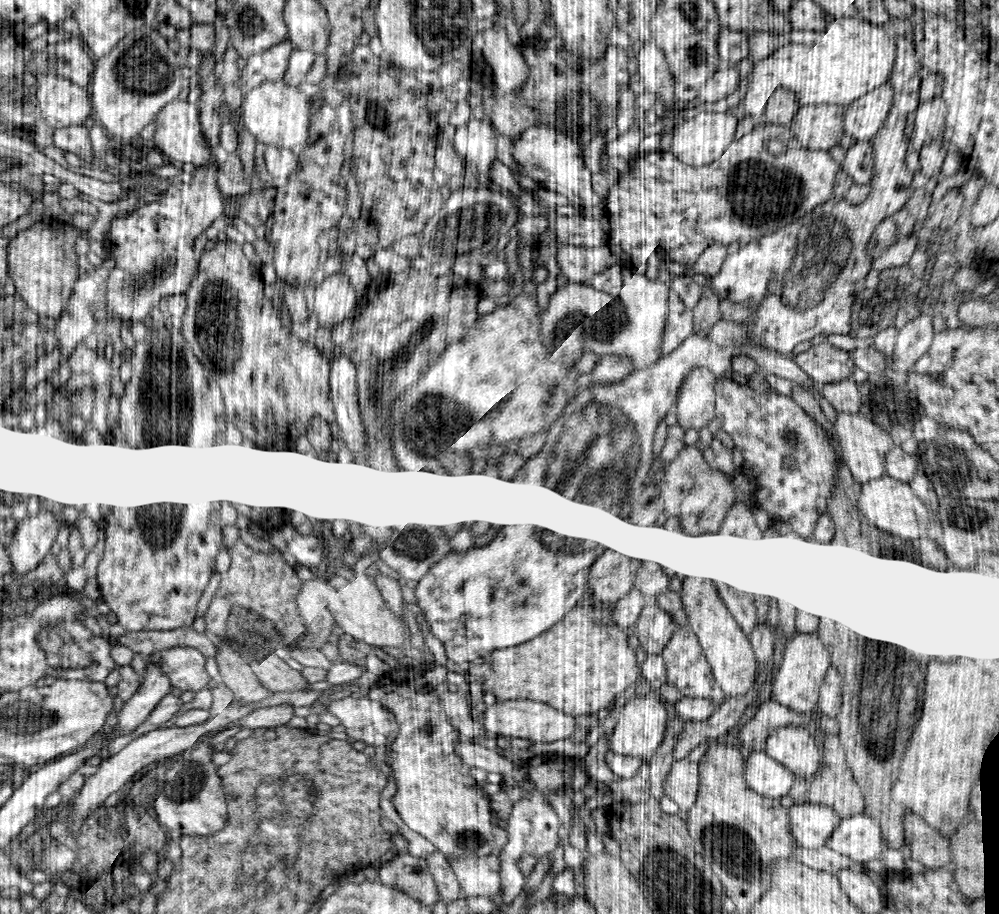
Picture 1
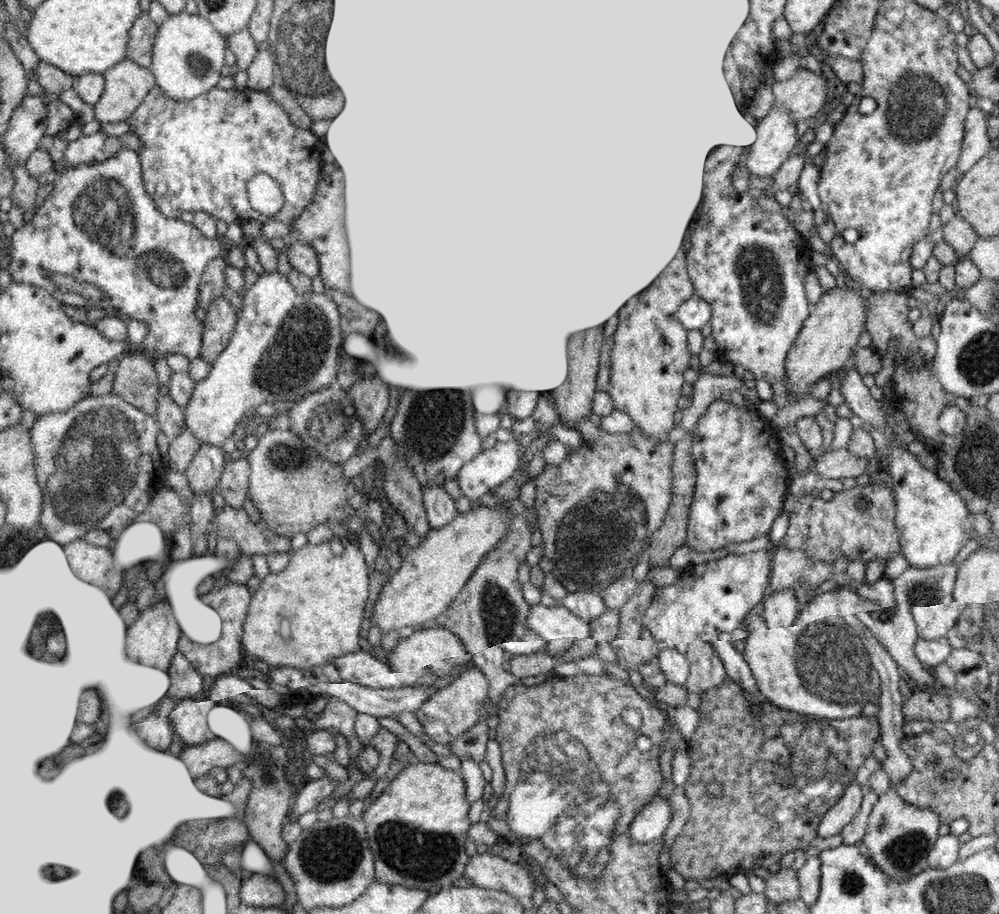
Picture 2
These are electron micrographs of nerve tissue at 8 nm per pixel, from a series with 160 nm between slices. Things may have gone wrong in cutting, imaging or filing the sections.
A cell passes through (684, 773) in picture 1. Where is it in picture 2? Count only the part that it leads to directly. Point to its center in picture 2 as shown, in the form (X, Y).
(149, 728)

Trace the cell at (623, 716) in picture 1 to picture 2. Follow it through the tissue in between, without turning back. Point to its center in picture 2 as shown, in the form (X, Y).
(194, 715)

